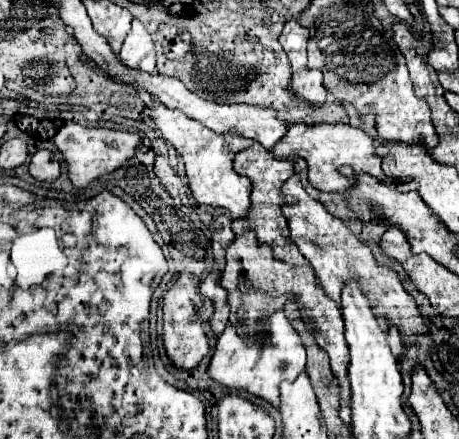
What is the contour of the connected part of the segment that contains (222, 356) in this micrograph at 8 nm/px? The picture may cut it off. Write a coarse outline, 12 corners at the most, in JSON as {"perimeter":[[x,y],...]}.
{"perimeter":[[275,310],[245,344],[229,322],[209,374],[279,406],[305,368],[299,334]]}

